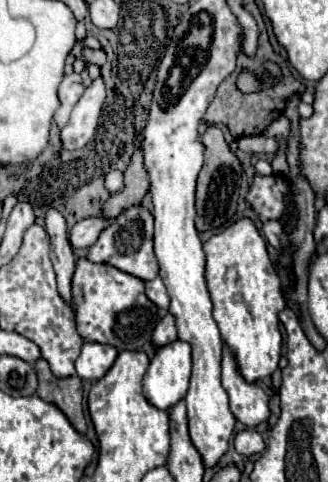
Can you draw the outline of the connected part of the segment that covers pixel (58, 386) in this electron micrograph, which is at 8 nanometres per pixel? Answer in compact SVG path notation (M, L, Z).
M39 359L35 363L35 373L39 379L37 395L43 401L59 407L63 411L63 415L69 419L69 423L73 425L73 429L83 435L87 431L87 425L85 425L83 409L81 409L81 401L83 401L81 379L77 375L67 377L67 379L55 377L49 371L49 363L45 359Z

